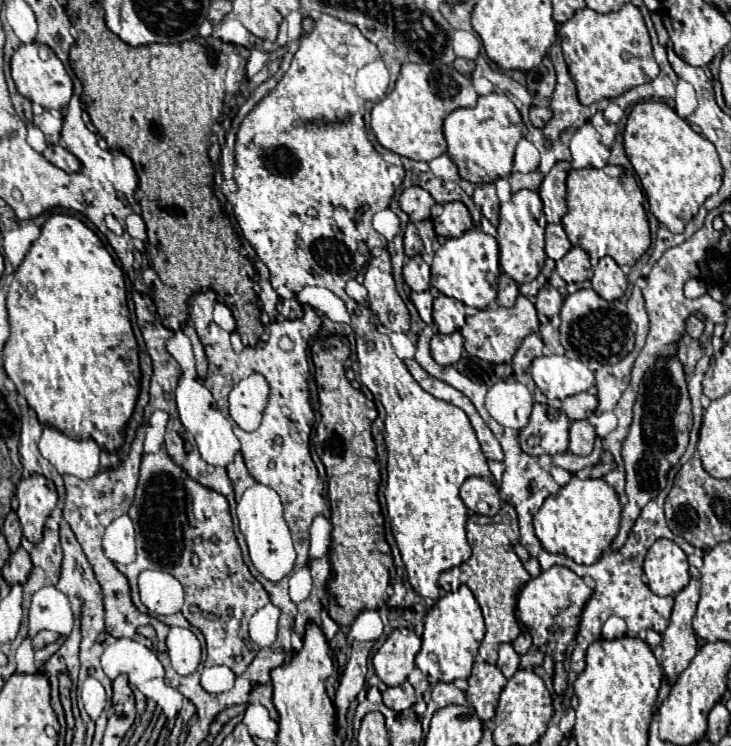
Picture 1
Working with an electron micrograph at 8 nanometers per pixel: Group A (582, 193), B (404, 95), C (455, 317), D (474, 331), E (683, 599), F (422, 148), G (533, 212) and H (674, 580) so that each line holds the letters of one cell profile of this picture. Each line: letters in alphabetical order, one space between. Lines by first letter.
A
B F
C
D
E
G
H

